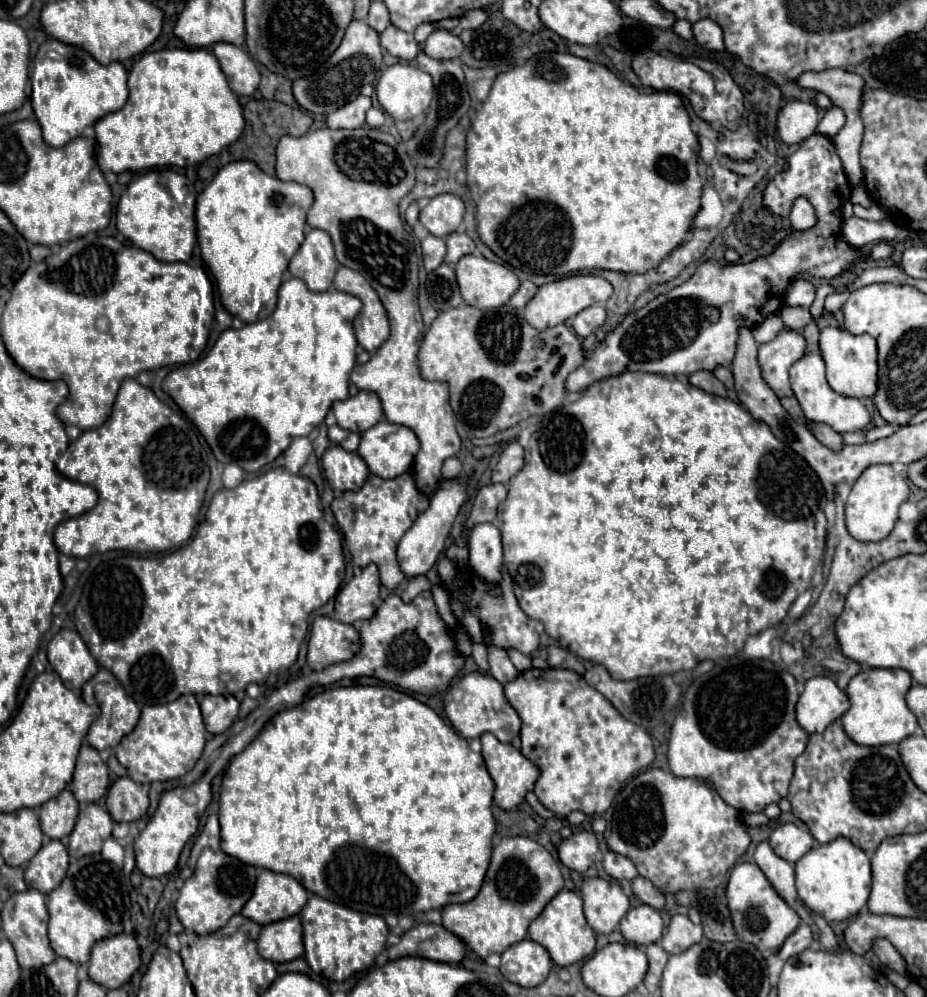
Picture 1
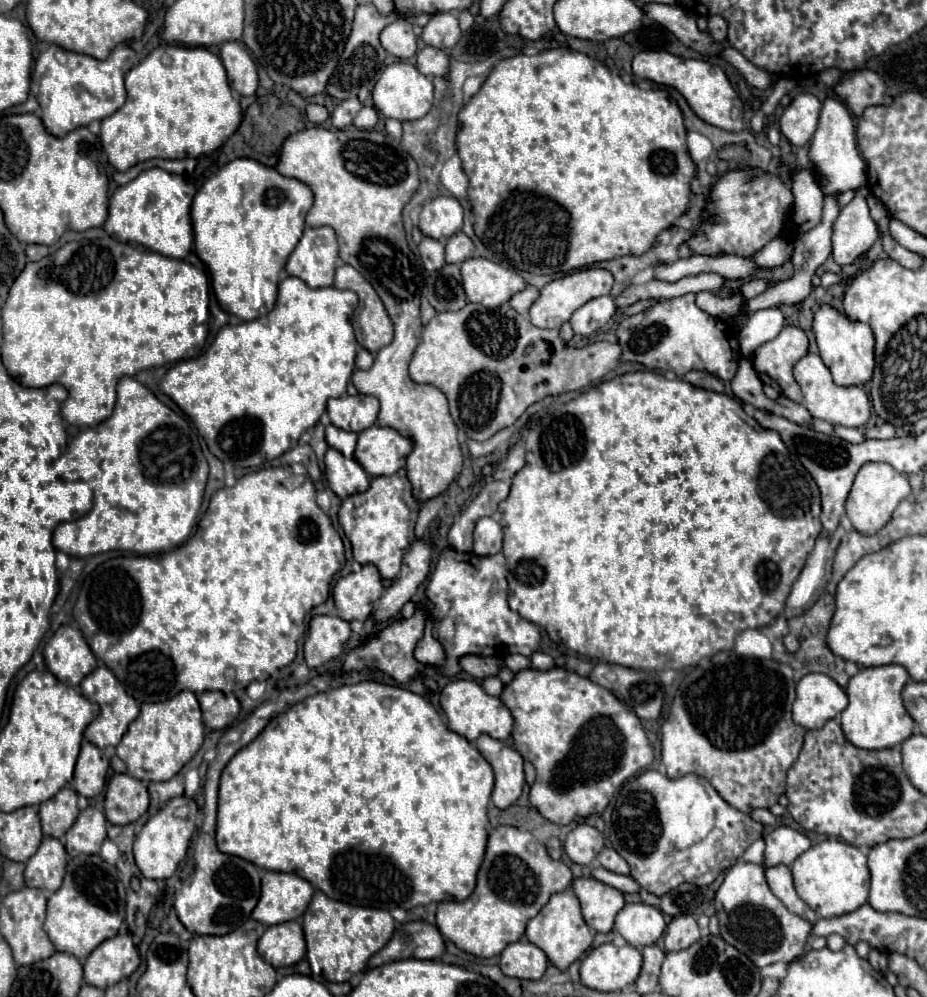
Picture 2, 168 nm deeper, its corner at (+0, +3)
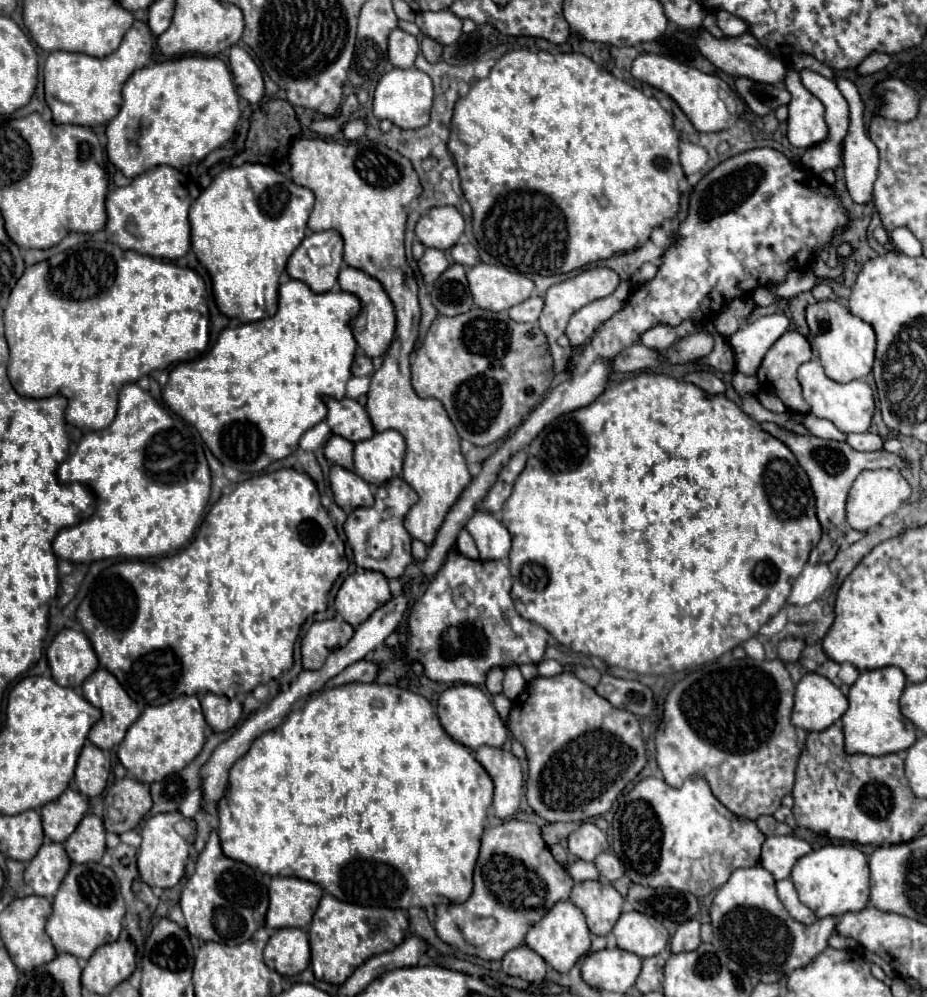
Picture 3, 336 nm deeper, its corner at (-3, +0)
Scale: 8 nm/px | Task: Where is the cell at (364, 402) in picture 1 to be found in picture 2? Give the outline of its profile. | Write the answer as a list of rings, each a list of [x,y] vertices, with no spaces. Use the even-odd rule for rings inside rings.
[[[358,394],[358,396],[342,396],[336,400],[328,400],[328,416],[334,426],[350,432],[362,432],[376,424],[380,412],[380,404],[374,396]]]

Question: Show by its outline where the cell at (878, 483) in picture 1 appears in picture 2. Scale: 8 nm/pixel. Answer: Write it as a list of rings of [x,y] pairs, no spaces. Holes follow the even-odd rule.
[[[868,462],[856,474],[854,486],[852,486],[850,496],[846,500],[846,514],[852,522],[852,526],[860,534],[872,536],[886,526],[886,522],[892,518],[894,508],[900,504],[900,500],[904,500],[908,496],[910,496],[910,484],[908,484],[908,478],[904,474],[896,472],[890,464]]]

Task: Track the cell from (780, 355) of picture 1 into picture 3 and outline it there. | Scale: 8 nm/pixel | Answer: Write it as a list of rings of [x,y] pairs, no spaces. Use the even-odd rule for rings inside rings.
[[[787,331],[783,333],[775,345],[767,351],[759,371],[757,371],[757,379],[759,379],[759,387],[761,391],[765,393],[773,393],[777,395],[787,409],[791,409],[791,413],[801,413],[801,415],[807,415],[809,413],[809,405],[807,401],[803,399],[801,395],[801,385],[797,381],[797,369],[799,365],[807,363],[811,359],[811,347],[809,347],[809,341],[799,333],[799,331]]]

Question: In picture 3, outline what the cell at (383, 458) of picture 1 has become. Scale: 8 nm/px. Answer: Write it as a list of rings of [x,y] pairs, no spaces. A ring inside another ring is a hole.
[[[397,431],[375,433],[367,441],[355,443],[355,473],[371,485],[383,485],[393,477],[401,477],[405,457],[405,439]]]

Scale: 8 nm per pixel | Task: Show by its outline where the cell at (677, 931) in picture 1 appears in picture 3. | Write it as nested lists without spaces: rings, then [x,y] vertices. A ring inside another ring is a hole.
[[[689,919],[687,923],[679,925],[671,939],[671,951],[673,953],[683,953],[683,951],[695,951],[701,945],[699,937],[699,921]]]

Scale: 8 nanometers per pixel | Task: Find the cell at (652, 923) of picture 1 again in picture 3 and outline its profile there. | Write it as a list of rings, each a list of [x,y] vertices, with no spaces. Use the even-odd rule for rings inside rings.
[[[637,911],[621,913],[613,927],[613,935],[617,939],[617,947],[637,957],[653,957],[663,953],[669,943],[667,929],[647,915],[639,915]]]

